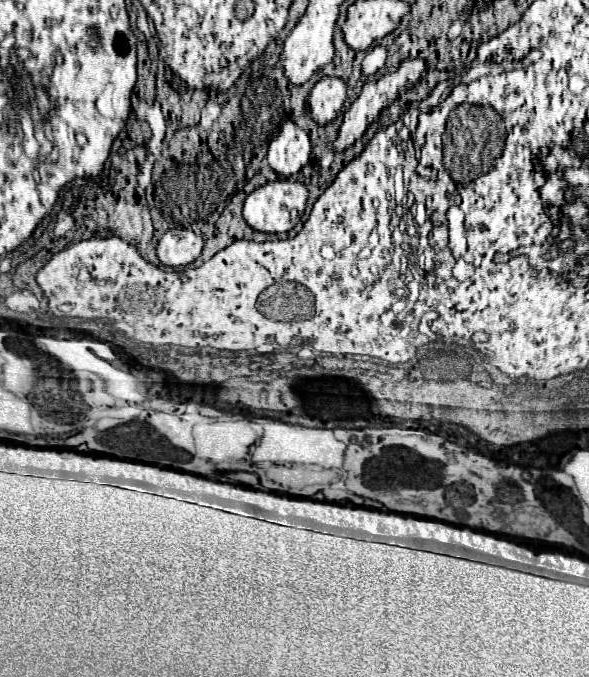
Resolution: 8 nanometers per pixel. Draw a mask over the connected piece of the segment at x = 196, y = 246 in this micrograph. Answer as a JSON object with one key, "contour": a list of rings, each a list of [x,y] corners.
{"contour":[[[186,228],[168,230],[158,242],[158,258],[164,266],[178,268],[194,262],[202,252],[204,240]]]}

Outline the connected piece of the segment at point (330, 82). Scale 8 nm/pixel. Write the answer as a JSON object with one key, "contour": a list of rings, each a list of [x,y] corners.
{"contour":[[[326,76],[312,86],[306,102],[312,120],[324,126],[338,116],[338,110],[342,108],[344,100],[346,100],[346,84],[340,78]]]}

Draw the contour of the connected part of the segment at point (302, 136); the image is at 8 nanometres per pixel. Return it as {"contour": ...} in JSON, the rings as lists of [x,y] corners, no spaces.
{"contour":[[[286,120],[280,128],[280,134],[270,142],[266,160],[270,168],[282,178],[298,174],[310,160],[308,134],[294,122]]]}

